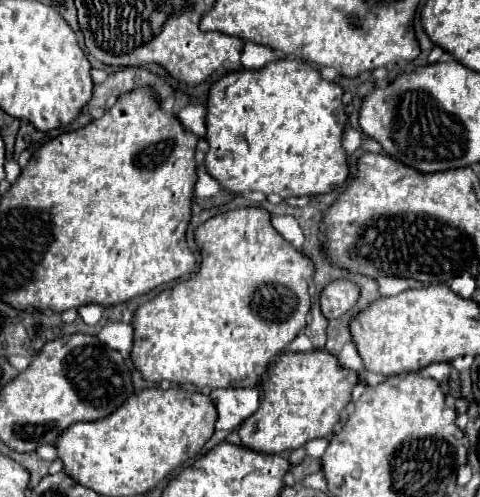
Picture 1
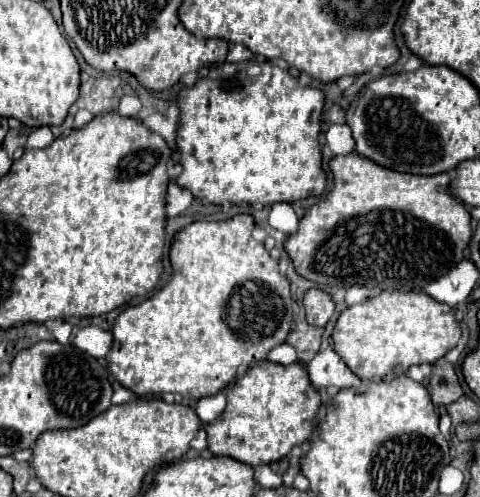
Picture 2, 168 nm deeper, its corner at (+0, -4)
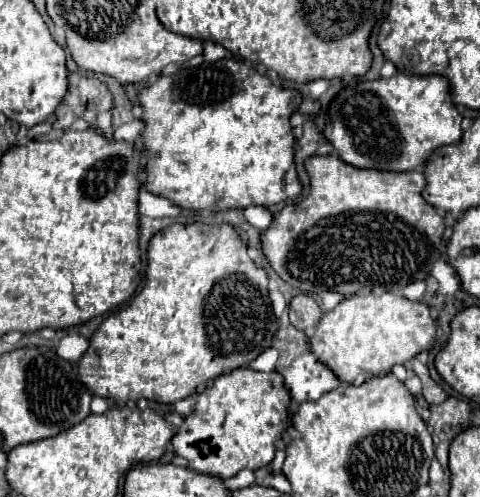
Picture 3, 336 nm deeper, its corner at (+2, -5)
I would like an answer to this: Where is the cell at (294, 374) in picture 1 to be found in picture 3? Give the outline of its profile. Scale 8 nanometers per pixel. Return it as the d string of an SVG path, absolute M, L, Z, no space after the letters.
M238 368L222 374L204 392L194 396L196 404L190 416L184 418L174 438L174 454L184 458L188 468L216 476L232 478L240 470L258 470L272 462L274 440L278 440L288 422L290 394L284 378L278 372L256 372L252 368Z

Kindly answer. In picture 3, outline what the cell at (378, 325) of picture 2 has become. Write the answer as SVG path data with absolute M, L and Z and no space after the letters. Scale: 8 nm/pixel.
M398 294L350 296L326 312L314 334L308 336L310 352L328 366L340 382L352 384L356 376L378 376L396 364L408 364L418 352L428 350L436 336L436 320L424 302L410 302Z

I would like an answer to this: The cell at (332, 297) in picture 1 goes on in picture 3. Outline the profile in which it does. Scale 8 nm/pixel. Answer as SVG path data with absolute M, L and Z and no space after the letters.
M298 294L292 298L290 302L290 322L292 326L296 326L298 330L310 330L318 324L318 320L322 318L322 310L316 304L316 300L312 300L310 296Z

